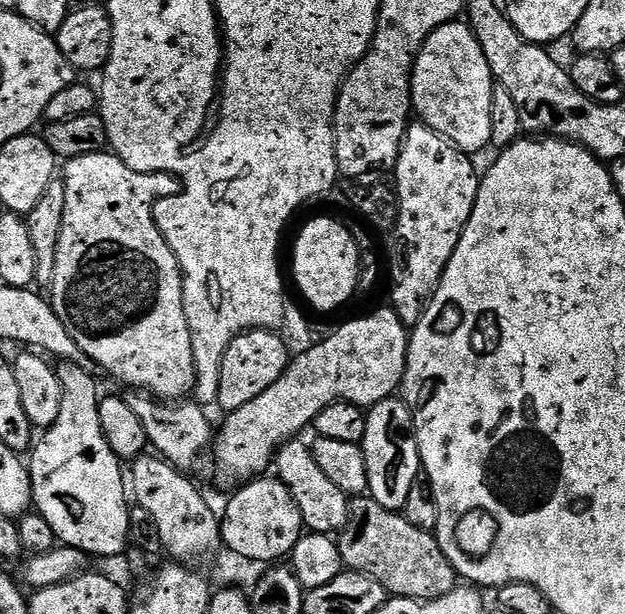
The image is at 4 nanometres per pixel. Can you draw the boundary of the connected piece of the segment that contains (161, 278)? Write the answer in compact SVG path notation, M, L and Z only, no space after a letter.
M99 153L88 157L76 157L65 160L64 178L64 225L60 229L60 241L56 249L56 269L48 287L48 298L54 304L56 317L64 321L64 329L72 333L72 341L80 345L80 349L90 358L91 364L103 367L112 378L138 393L145 393L155 399L184 399L194 389L194 358L192 357L192 333L188 329L188 317L184 313L184 293L182 292L182 270L168 249L168 241L160 233L154 220L153 206L156 202L154 179L149 175L141 175L138 171L128 169L124 161L120 161L113 153Z

